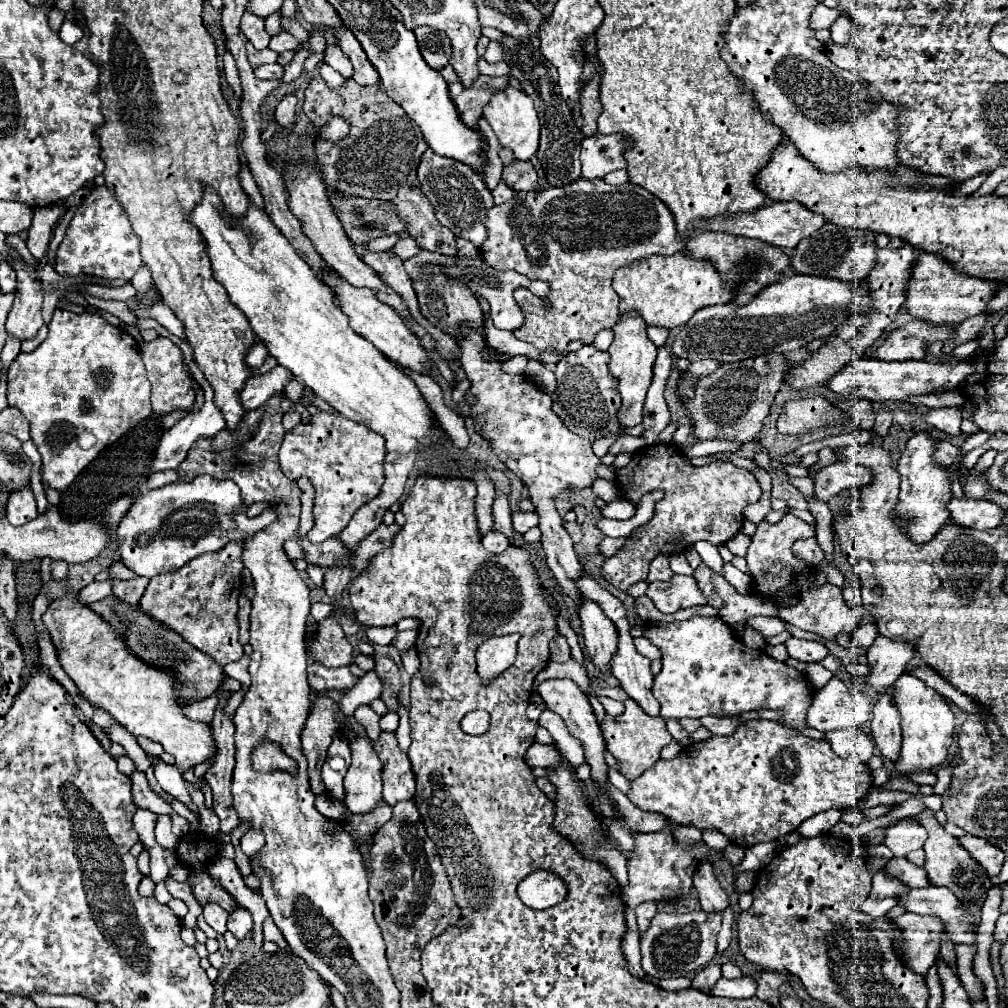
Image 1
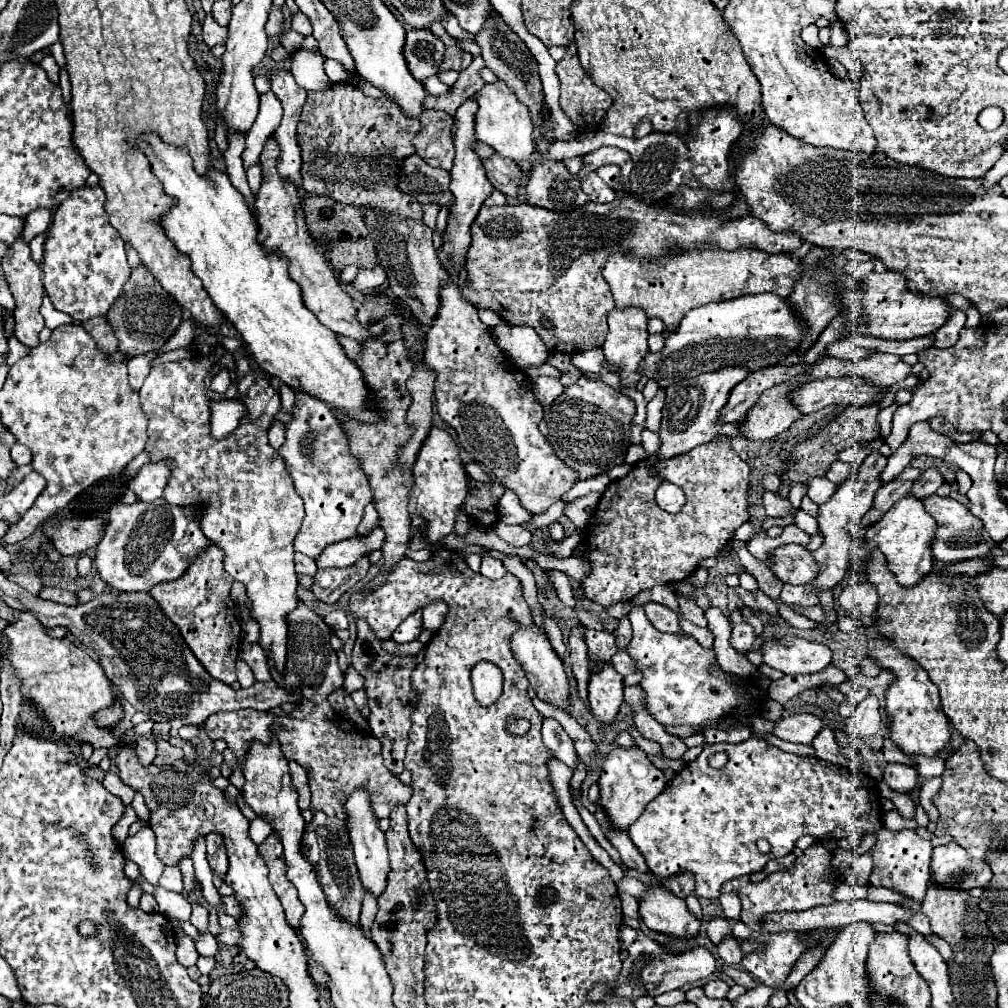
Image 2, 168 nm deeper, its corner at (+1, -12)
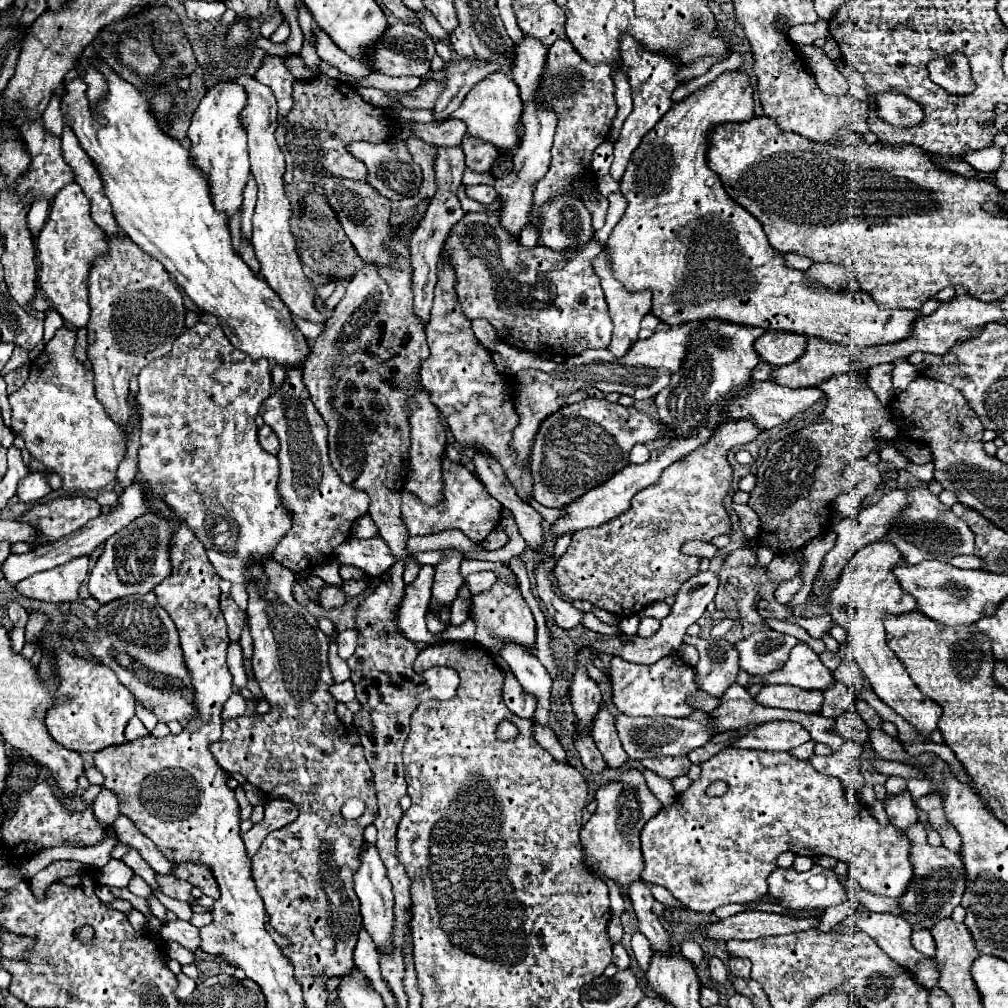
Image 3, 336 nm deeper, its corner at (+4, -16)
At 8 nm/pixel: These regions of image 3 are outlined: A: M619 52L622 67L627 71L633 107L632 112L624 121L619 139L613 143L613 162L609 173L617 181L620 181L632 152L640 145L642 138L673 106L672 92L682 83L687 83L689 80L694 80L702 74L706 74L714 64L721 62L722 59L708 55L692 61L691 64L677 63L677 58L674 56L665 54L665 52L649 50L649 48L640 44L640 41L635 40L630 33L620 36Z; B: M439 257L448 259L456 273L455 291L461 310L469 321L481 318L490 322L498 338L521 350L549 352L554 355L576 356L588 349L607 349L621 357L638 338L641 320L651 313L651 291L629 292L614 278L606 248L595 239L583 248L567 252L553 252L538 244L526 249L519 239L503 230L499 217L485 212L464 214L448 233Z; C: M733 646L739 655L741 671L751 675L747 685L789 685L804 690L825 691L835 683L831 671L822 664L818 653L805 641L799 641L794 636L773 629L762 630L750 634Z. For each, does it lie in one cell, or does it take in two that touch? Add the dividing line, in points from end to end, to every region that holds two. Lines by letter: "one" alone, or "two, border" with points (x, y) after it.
A: one
B: two, border (604, 248), (591, 263), (593, 271), (599, 277), (612, 323), (610, 342), (607, 349)
C: two, border (799, 641), (789, 651), (787, 660), (781, 667), (765, 674), (751, 675)

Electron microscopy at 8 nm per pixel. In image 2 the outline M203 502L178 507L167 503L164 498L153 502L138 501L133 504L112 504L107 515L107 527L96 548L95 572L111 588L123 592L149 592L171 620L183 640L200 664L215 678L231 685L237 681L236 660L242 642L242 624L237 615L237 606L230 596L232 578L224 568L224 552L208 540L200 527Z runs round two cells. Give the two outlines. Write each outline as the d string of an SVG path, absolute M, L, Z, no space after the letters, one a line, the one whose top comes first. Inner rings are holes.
M164 498L153 502L112 504L107 515L107 527L96 548L95 572L111 588L123 592L149 592L161 582L177 580L190 564L212 546L200 527L203 502L178 507Z
M212 543L207 550L190 564L183 576L177 580L161 582L151 587L149 595L162 608L200 664L215 678L231 685L237 681L236 660L242 642L242 624L237 615L237 606L230 596L232 578L224 568L224 552Z

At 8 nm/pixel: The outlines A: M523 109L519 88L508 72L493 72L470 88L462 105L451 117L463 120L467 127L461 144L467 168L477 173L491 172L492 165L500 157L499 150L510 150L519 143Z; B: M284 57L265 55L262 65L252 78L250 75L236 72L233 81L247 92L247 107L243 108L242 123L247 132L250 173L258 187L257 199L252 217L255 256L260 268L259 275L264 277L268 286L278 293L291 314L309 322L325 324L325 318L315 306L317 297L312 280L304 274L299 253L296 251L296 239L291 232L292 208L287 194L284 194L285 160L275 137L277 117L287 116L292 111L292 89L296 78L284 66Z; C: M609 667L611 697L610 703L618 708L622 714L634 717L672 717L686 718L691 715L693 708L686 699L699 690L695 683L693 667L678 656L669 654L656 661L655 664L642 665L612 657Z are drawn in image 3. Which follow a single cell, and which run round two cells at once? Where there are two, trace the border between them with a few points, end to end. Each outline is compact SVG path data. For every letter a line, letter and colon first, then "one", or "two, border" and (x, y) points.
A: two, border (467, 130), (470, 134), (490, 142), (498, 150)
B: two, border (253, 77), (271, 91), (279, 115)
C: one

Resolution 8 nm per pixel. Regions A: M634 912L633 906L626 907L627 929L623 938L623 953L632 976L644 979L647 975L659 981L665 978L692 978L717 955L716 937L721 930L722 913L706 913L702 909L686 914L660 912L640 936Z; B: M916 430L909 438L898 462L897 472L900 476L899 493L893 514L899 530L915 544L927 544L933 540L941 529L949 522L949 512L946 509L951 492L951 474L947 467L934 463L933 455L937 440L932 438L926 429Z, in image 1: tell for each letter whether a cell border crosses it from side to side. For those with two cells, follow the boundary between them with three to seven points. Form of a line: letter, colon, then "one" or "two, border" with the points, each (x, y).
A: two, border (640, 936), (640, 967), (646, 974)
B: one

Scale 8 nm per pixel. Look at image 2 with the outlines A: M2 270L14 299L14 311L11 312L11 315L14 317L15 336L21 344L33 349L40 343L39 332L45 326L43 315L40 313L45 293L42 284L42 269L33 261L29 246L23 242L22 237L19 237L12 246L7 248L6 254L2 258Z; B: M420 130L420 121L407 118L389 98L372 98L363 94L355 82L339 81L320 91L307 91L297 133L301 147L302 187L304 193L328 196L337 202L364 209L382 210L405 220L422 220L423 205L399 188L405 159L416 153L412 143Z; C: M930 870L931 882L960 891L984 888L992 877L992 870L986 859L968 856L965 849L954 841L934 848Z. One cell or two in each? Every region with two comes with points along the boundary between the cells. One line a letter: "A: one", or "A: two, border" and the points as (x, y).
A: one
B: one
C: one

